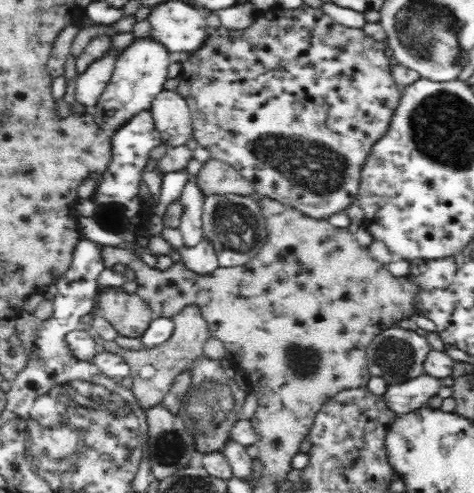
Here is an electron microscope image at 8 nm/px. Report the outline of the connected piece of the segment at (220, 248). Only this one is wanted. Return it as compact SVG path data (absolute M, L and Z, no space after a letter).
M208 193L201 213L201 235L214 249L220 267L238 266L257 256L259 246L266 240L267 230L256 195Z

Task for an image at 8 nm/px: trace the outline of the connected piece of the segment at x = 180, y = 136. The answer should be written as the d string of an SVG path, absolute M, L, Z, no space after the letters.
M162 89L150 110L166 147L185 145L193 137L189 107L176 90Z

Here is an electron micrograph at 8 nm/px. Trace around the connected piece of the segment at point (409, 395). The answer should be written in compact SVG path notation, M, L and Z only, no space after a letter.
M424 373L406 382L388 386L383 397L390 410L404 415L428 407L430 398L436 396L440 388L442 388L440 379Z

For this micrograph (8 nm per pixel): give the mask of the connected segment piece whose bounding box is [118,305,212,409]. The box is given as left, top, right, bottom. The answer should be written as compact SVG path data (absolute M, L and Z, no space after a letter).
M195 305L184 307L178 314L172 316L174 332L166 342L156 346L151 352L144 350L126 350L120 348L118 354L126 358L130 368L132 378L131 391L134 394L136 403L143 409L158 405L162 402L162 397L170 391L170 387L176 381L176 378L184 372L189 372L197 358L204 356L206 343L212 341L209 334L209 327L206 321L202 319L200 310Z

